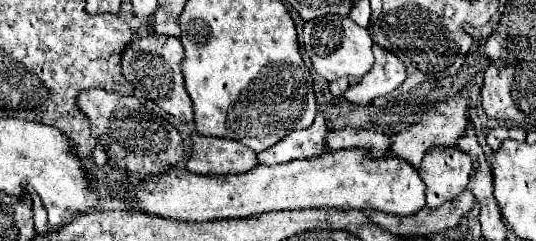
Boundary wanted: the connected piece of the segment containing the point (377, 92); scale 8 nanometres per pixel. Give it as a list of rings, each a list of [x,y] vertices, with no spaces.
[[[373,44],[372,51],[376,59],[374,67],[356,87],[350,87],[346,93],[346,99],[356,105],[368,105],[372,99],[394,91],[406,79],[406,67],[396,55],[376,44]]]

